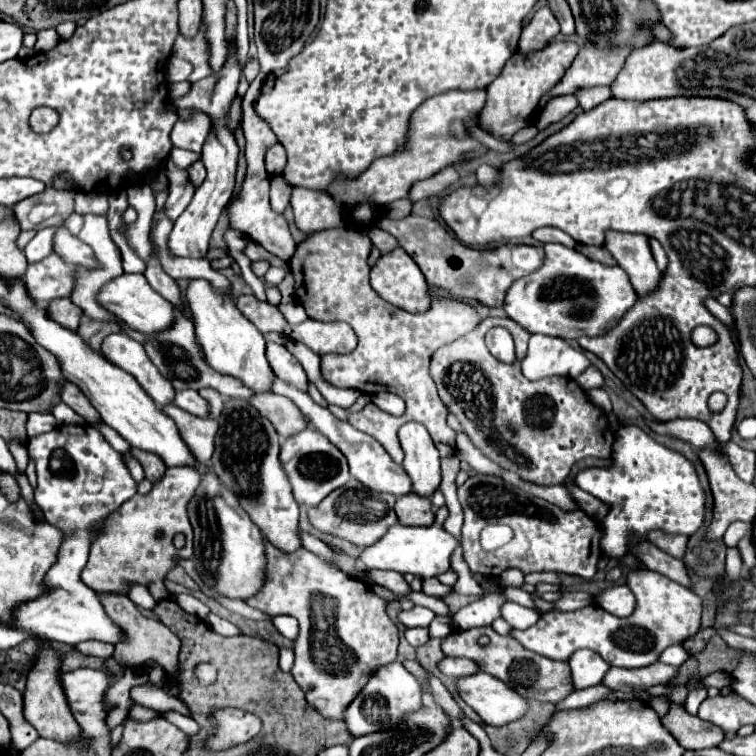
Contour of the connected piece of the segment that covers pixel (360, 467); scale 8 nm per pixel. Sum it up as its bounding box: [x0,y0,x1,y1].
[271,377,411,495]

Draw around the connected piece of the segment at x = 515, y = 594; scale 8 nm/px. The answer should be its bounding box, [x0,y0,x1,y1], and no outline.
[501,587,542,615]

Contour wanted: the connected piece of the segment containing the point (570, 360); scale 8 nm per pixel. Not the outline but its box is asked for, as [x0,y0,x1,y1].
[521,335,589,381]

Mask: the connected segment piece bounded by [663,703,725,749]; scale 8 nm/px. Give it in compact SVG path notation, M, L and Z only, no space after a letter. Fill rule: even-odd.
M671 703L671 713L667 713L667 721L663 721L663 725L683 749L717 747L725 739L725 733L719 727L689 715L681 705L675 703Z

